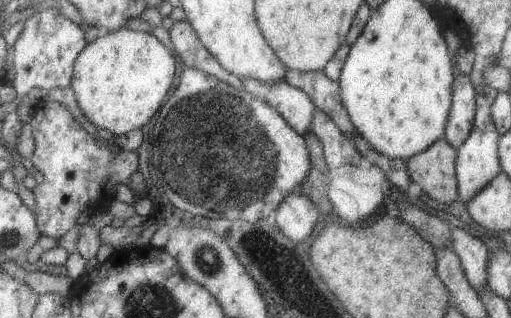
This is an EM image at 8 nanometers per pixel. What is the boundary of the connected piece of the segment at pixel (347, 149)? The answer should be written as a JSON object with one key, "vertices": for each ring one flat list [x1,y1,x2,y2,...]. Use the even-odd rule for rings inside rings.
{"vertices":[[314,109,310,132,320,141,329,170,345,164,359,165,362,155,356,150,354,144,339,131,331,118,325,115,325,112]]}

